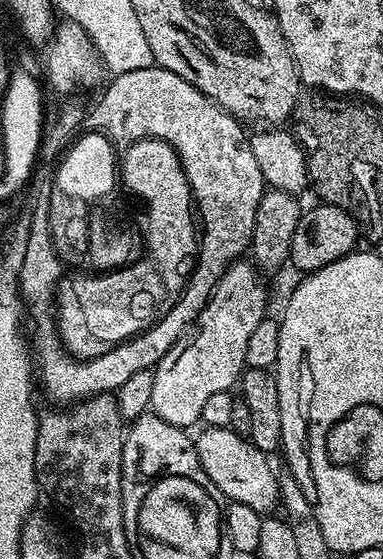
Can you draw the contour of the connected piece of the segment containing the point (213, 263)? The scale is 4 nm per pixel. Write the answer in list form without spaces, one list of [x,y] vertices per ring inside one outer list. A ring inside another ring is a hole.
[[[154,63],[147,69],[112,76],[109,81],[107,90],[91,109],[90,128],[104,133],[119,147],[155,137],[176,152],[191,188],[194,208],[200,218],[203,216],[201,244],[197,264],[186,285],[171,309],[155,325],[148,325],[127,341],[112,344],[100,357],[76,359],[67,352],[53,316],[65,266],[53,247],[48,202],[39,199],[42,201],[36,203],[35,213],[30,214],[31,230],[19,272],[19,295],[26,312],[28,309],[35,320],[29,341],[35,344],[38,380],[39,377],[43,380],[44,391],[59,407],[85,401],[99,393],[117,391],[125,379],[137,375],[137,371],[154,370],[159,361],[165,359],[173,343],[185,336],[197,315],[201,315],[221,275],[250,250],[257,203],[261,203],[265,192],[261,167],[257,167],[257,155],[253,155],[248,134],[243,134],[244,126],[213,103],[213,99],[197,91],[193,83],[185,83],[181,75],[173,75],[173,71],[160,69]]]

